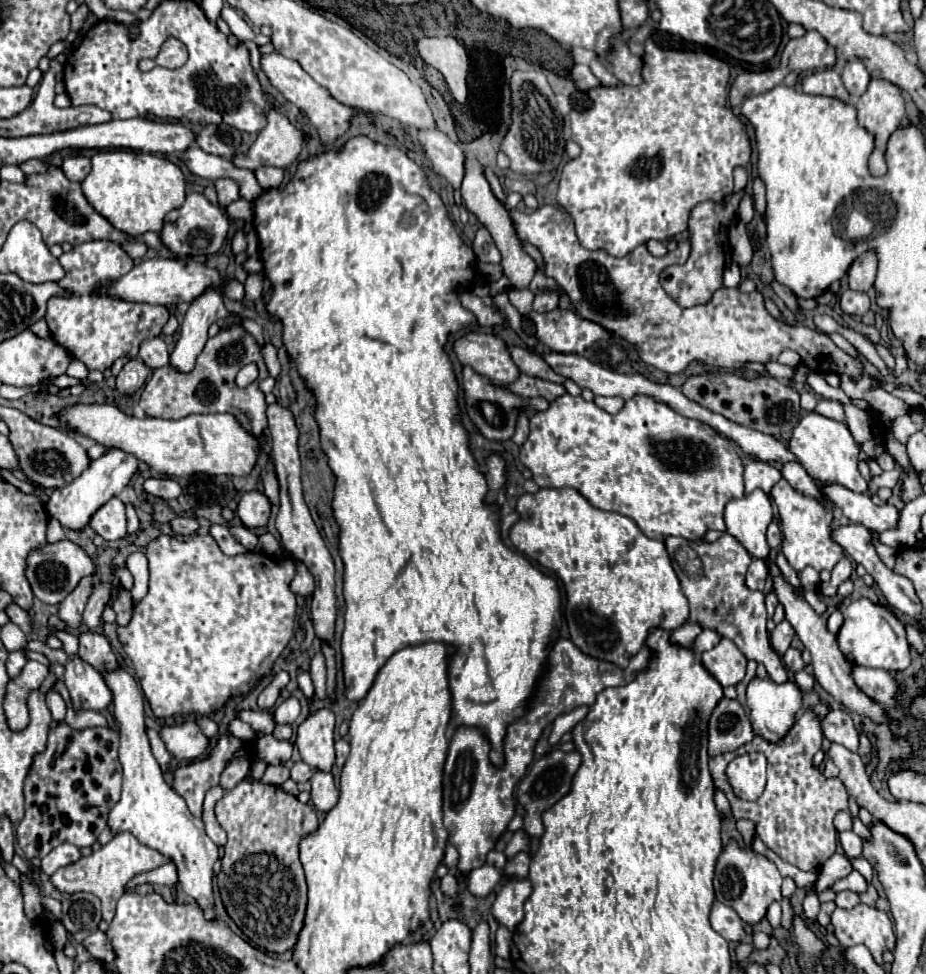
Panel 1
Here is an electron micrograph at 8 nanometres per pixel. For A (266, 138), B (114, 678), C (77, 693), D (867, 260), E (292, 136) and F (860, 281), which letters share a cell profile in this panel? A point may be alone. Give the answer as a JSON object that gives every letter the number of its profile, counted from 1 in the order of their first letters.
{"A":1,"B":2,"C":3,"D":4,"E":1,"F":4}

